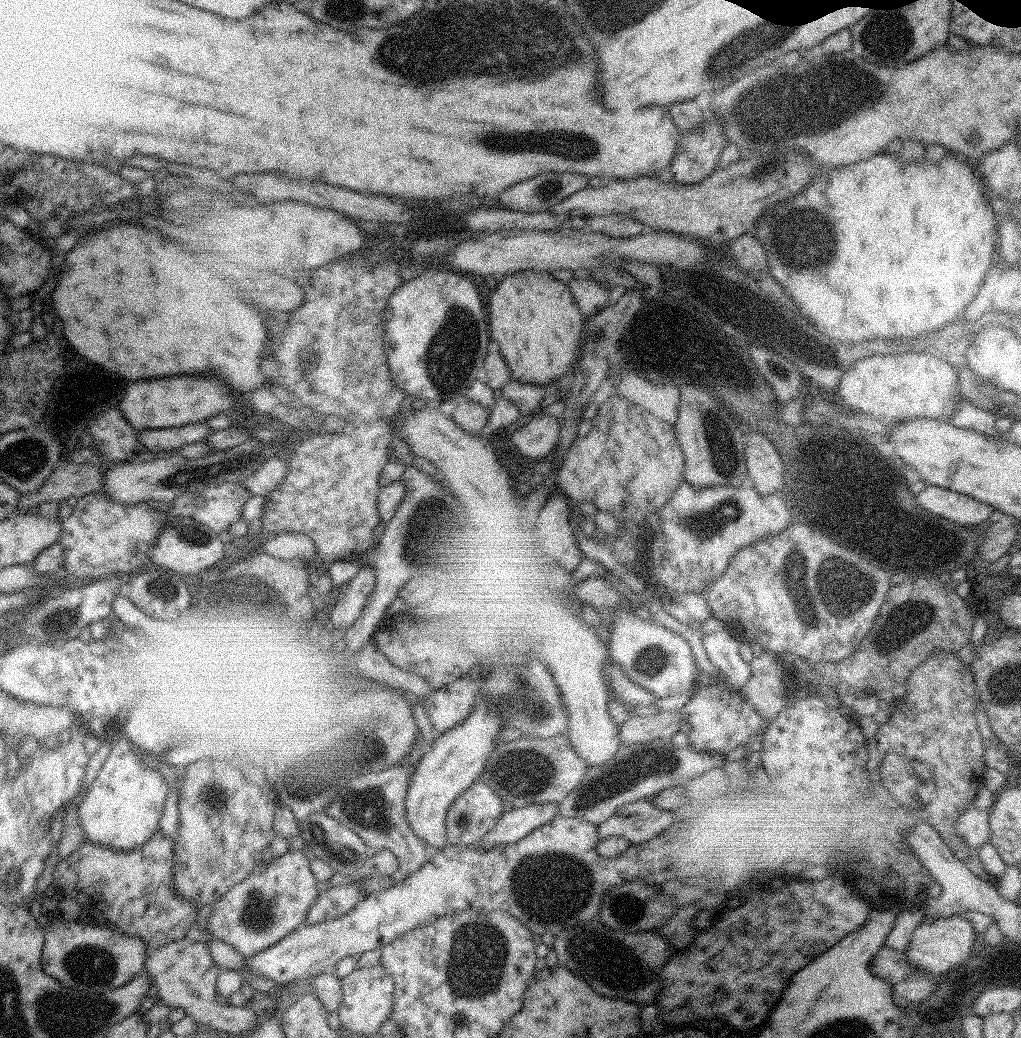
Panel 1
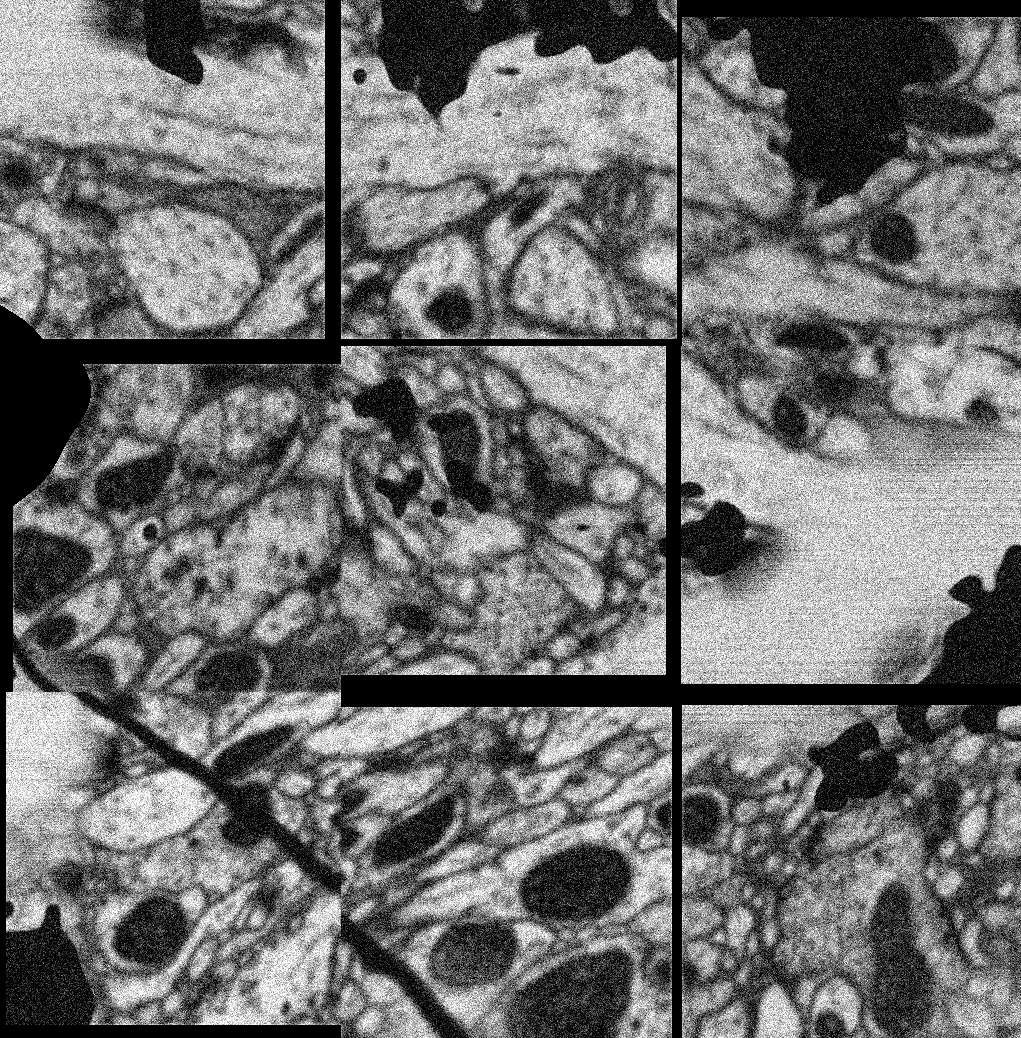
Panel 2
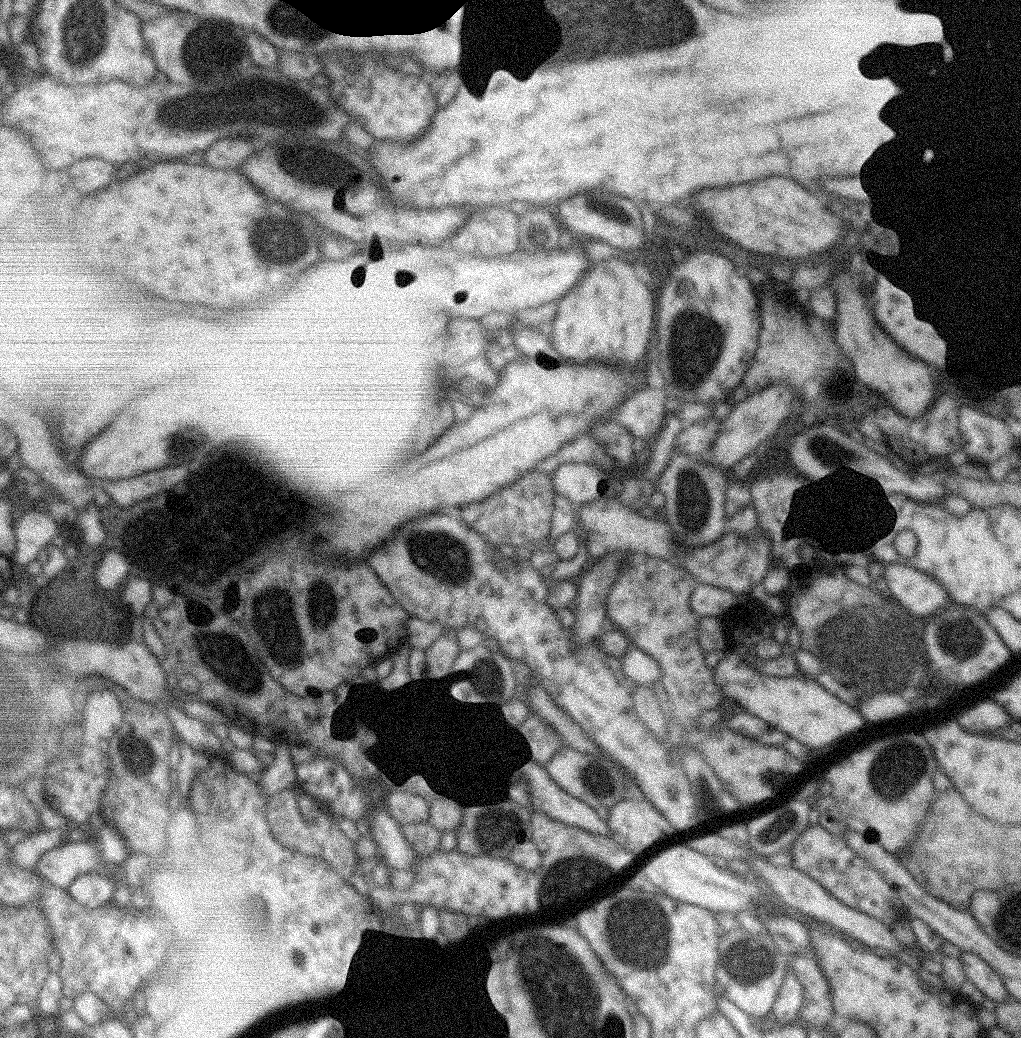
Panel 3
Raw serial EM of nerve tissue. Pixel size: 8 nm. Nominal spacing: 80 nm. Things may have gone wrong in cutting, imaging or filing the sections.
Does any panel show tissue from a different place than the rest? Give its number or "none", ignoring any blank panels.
none

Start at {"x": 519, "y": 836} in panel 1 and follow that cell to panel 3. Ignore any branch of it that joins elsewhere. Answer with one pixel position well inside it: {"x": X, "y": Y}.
{"x": 548, "y": 799}

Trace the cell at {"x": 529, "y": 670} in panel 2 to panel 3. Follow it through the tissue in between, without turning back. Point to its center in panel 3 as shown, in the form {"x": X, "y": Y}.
{"x": 643, "y": 671}

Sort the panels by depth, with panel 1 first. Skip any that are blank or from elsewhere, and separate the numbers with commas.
1, 3, 2

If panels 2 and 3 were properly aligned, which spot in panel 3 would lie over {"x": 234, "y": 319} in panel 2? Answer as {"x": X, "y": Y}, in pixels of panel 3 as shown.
{"x": 910, "y": 341}

